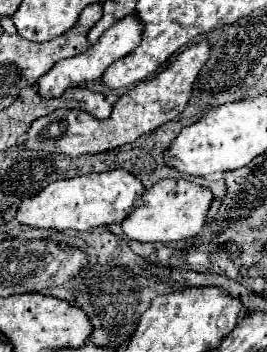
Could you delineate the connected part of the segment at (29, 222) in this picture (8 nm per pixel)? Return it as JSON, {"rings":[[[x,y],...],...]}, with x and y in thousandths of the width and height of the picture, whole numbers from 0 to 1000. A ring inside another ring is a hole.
{"rings":[[[468,480],[199,514],[139,554],[79,571],[64,594],[64,628],[101,645],[206,656],[333,656],[348,645],[453,634],[476,611],[498,605],[521,565],[521,537],[536,543],[528,514]]]}

